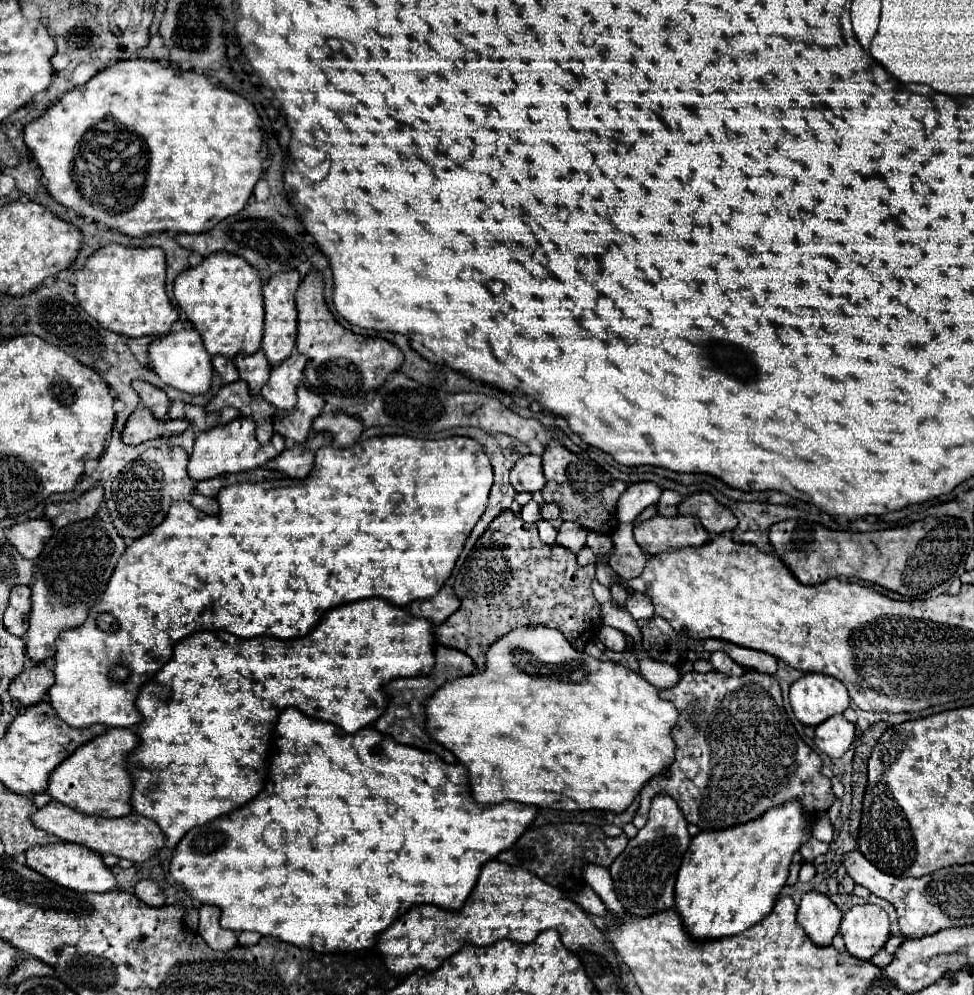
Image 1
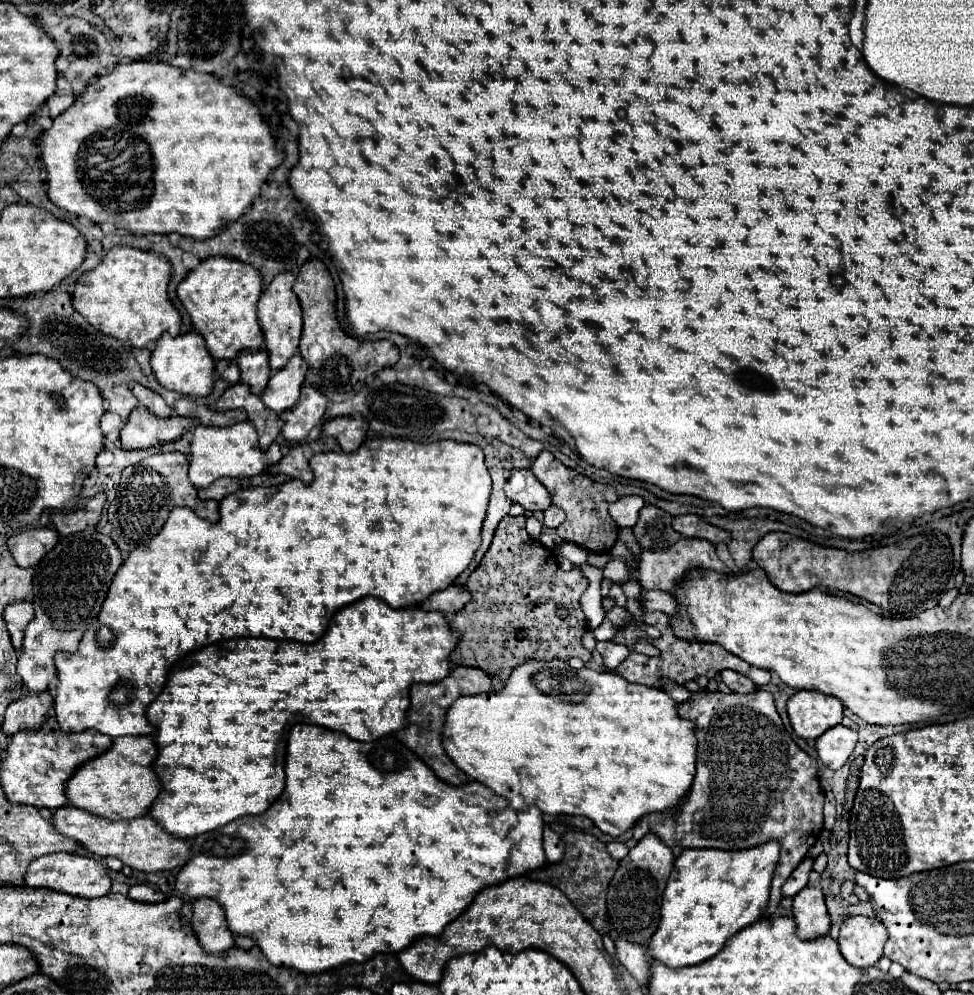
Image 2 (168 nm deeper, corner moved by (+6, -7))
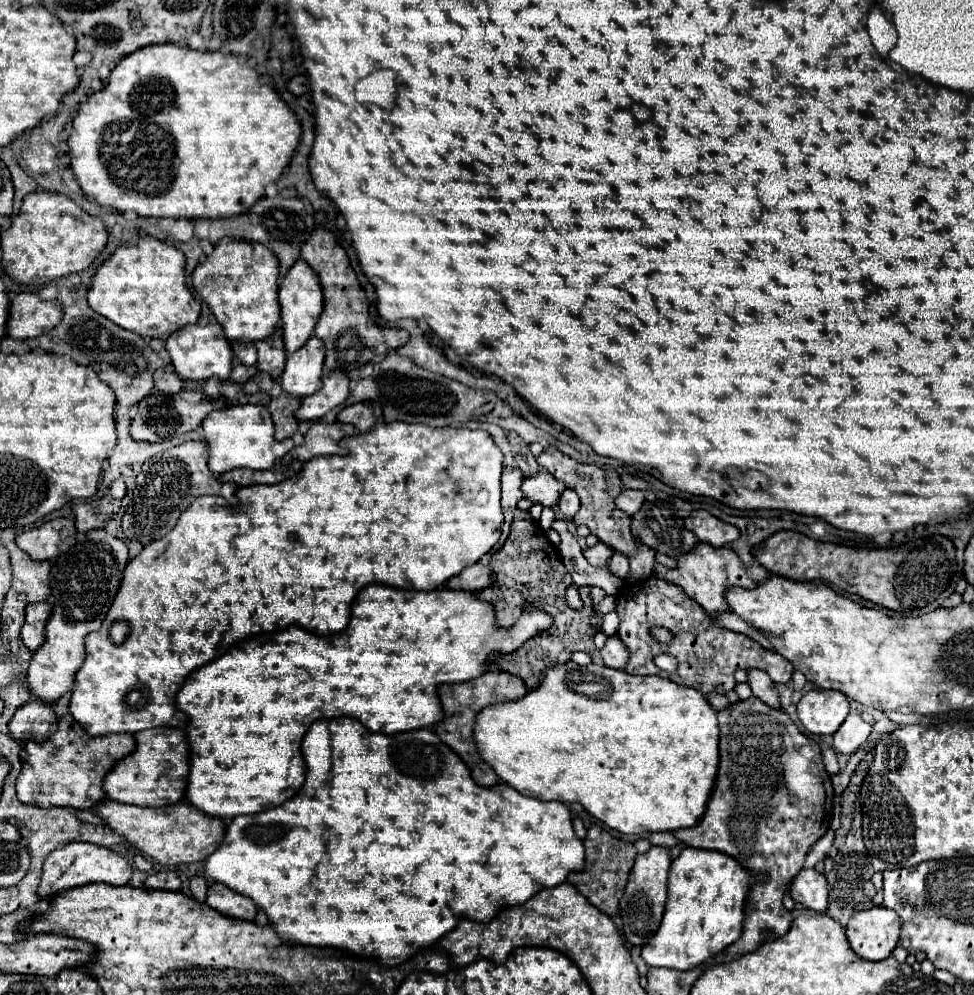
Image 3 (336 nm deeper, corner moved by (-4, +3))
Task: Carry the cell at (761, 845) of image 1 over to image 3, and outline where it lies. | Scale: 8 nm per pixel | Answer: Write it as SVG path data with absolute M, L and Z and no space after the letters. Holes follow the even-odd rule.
M683 848L673 860L667 880L667 902L659 930L649 944L643 946L641 958L653 968L691 970L707 958L721 954L731 946L743 930L743 902L751 878L733 858L697 848Z

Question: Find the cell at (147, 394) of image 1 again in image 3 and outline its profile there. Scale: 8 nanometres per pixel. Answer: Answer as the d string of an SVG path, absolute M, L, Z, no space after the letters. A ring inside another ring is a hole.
M159 368L155 372L155 388L167 394L177 394L183 390L183 380L175 374L175 372L167 372L163 368Z

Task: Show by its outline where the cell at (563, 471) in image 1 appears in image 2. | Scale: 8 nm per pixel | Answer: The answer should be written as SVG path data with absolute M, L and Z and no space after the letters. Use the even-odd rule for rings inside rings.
M543 450L535 458L531 470L537 476L537 480L549 490L553 506L563 508L563 512L567 514L565 522L557 528L559 538L565 540L565 542L575 542L575 544L587 548L589 552L605 552L607 554L615 546L617 530L619 530L617 524L609 516L609 506L617 500L615 490L607 484L597 484L591 478L587 478L583 474L577 474L575 470L563 466L547 450Z

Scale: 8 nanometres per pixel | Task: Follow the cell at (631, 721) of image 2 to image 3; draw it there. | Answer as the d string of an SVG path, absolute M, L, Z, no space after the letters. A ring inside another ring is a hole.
M573 662L553 666L543 672L541 686L521 700L481 710L475 740L483 760L517 792L537 800L577 802L621 834L677 832L695 826L707 810L719 762L717 712L707 698L699 690L675 684L669 678L629 676L625 670L591 663L586 670L597 676L597 690L613 690L607 698L597 700L575 692L577 688L575 684L571 686L569 674L577 670L579 666Z

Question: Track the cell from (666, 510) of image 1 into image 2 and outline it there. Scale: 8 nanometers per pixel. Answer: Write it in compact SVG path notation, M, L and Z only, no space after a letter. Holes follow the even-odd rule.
M645 506L639 512L639 522L635 524L633 532L641 548L651 548L651 550L669 548L681 536L679 532L673 530L671 516L657 506Z

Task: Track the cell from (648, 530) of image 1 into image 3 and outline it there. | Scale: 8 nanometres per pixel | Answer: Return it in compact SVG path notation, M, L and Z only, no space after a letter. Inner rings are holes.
M697 544L689 554L679 556L677 560L679 560L677 570L669 570L661 564L655 564L655 574L663 580L669 580L669 582L681 586L707 612L707 616L717 616L717 614L731 612L727 602L725 602L725 590L729 590L733 586L741 586L741 588L757 586L757 582L749 578L741 558L727 546L713 548L709 544Z

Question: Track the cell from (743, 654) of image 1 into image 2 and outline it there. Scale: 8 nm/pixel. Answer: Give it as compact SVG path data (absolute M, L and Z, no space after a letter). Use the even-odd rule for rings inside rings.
M663 612L643 614L643 622L655 626L655 628L661 632L661 636L659 636L659 638L649 638L643 630L639 630L633 622L629 622L625 628L617 630L617 634L615 634L615 638L613 638L613 642L623 644L623 646L629 648L629 656L617 666L617 674L621 674L621 676L623 676L625 680L629 680L629 682L645 684L645 686L655 686L655 688L657 688L657 686L659 686L659 678L667 676L667 678L671 678L671 680L675 680L677 684L683 686L687 680L693 680L695 676L713 678L713 676L715 676L719 670L723 670L723 668L735 670L735 672L739 672L739 674L745 674L745 676L751 678L757 686L765 686L765 684L769 684L769 680L771 680L771 676L769 676L767 670L755 668L755 666L751 666L751 664L739 660L737 656L733 656L731 652L727 652L727 650L725 650L723 646L719 646L719 644L711 644L711 642L689 642L689 640L679 640L679 638L675 638L673 632L671 632L671 628L669 628L669 620L667 620L667 616L665 616ZM639 640L649 642L649 644L653 644L655 648L659 648L659 656L645 656L645 654L635 652L633 646L635 646L635 642L639 642Z

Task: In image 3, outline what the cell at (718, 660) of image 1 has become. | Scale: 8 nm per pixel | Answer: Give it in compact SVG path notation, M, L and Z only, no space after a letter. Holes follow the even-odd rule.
M749 670L749 686L751 686L755 698L759 698L761 702L765 702L767 706L781 708L775 684L771 682L771 678L765 672L761 672L761 670Z

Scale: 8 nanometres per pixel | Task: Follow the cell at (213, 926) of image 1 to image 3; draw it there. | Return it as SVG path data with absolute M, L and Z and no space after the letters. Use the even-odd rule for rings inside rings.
M215 882L209 886L205 902L213 910L217 910L229 918L237 918L237 920L255 920L255 914L257 914L257 906L251 898L231 890L229 886L225 886L221 882Z

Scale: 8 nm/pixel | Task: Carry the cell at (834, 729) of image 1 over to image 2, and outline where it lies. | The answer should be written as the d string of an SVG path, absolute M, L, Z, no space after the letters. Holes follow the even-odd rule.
M837 724L817 738L815 748L817 748L819 760L825 766L837 770L847 762L855 744L857 744L857 732L851 728L845 728L843 724Z

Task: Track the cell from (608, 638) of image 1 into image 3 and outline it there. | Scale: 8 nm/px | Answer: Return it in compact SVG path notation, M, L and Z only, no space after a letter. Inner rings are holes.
M611 636L607 638L607 644L601 650L601 658L605 666L623 670L629 660L629 652L625 652L625 646L621 646L621 640L617 636Z

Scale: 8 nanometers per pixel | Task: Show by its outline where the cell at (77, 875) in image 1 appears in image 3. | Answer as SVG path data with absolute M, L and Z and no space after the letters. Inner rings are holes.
M69 842L57 850L53 850L45 864L43 864L43 876L39 884L39 898L53 898L61 894L63 890L75 888L75 886L85 886L93 882L105 882L105 884L129 884L133 874L131 864L127 862L125 856L113 852L111 848L103 848L97 844L83 844L83 842Z

